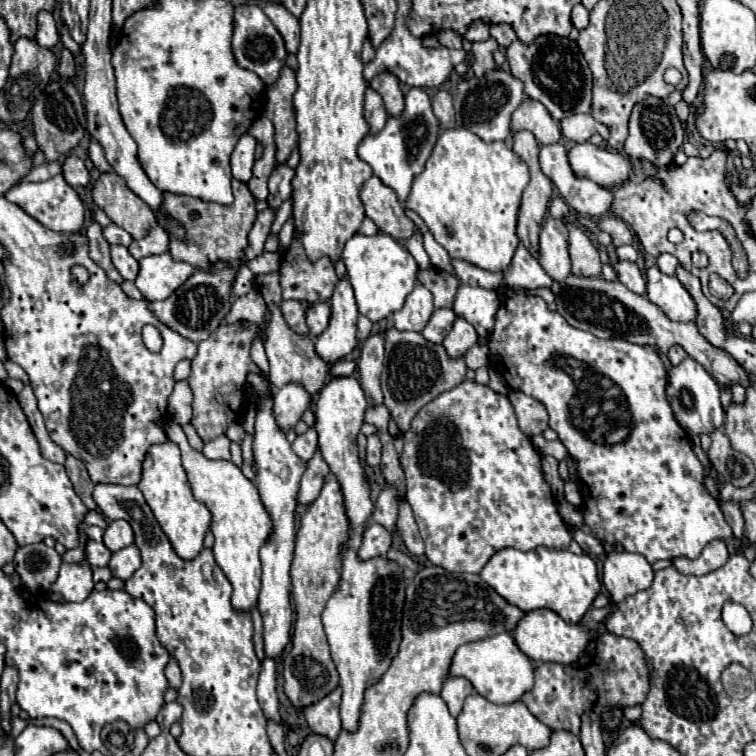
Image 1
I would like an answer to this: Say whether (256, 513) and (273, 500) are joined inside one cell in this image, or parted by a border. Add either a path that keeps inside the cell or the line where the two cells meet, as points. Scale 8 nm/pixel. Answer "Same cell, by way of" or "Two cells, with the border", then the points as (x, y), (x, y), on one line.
Two cells, with the border (256, 484), (261, 501), (269, 512), (271, 519), (273, 519), (274, 525), (271, 538), (260, 550), (262, 575), (260, 576), (261, 590), (259, 593)

